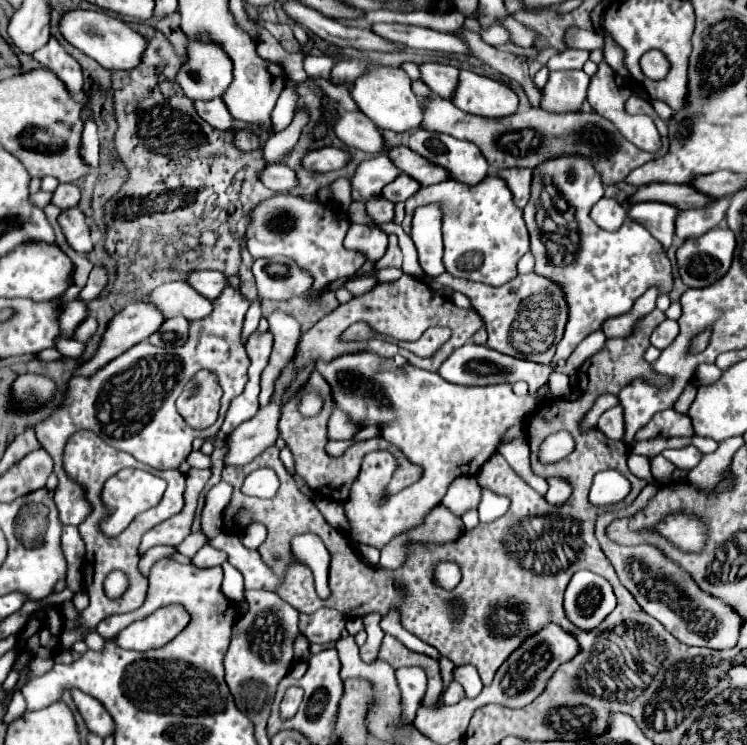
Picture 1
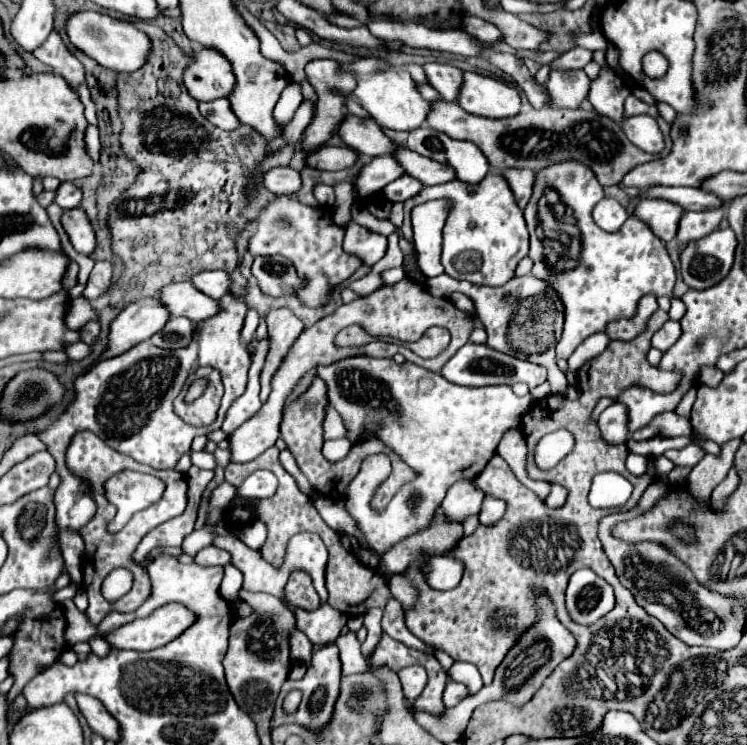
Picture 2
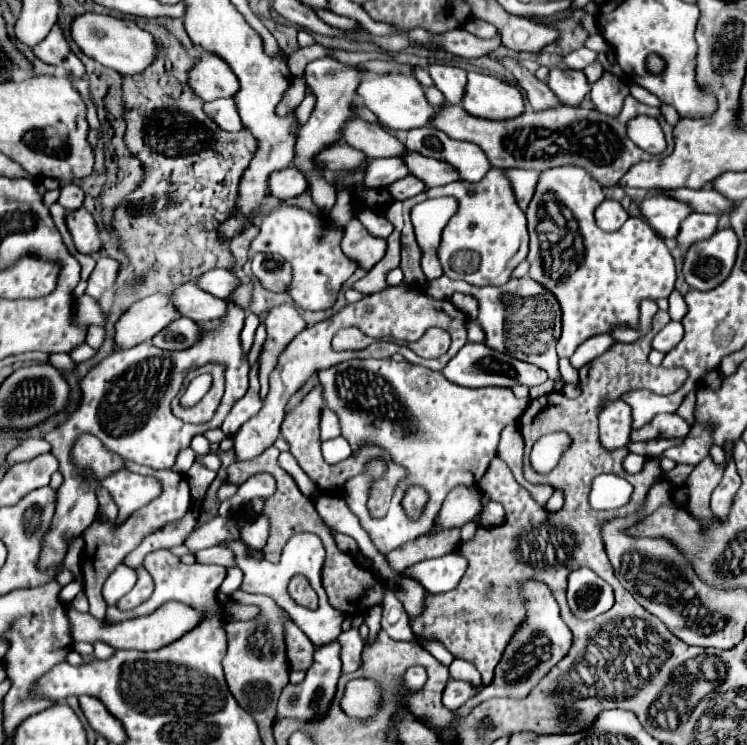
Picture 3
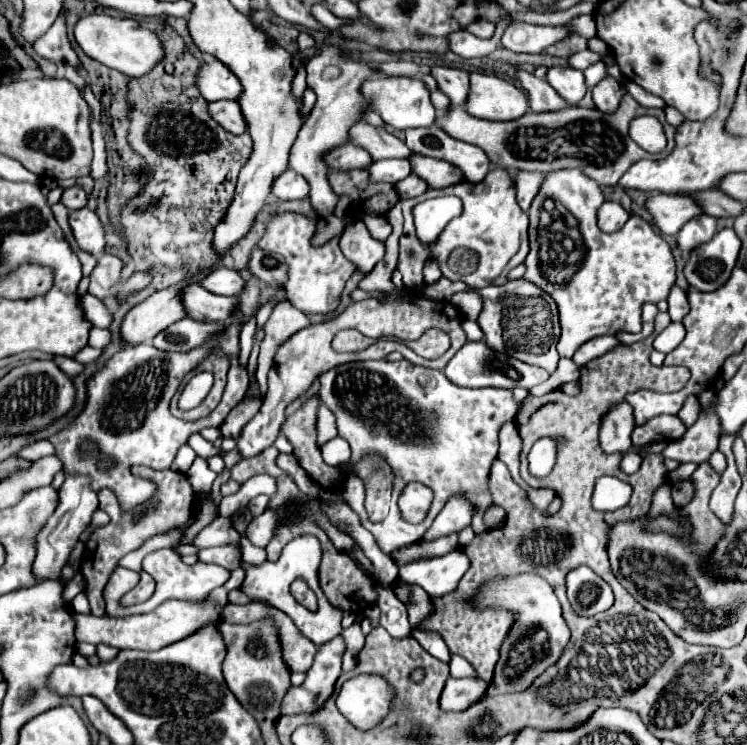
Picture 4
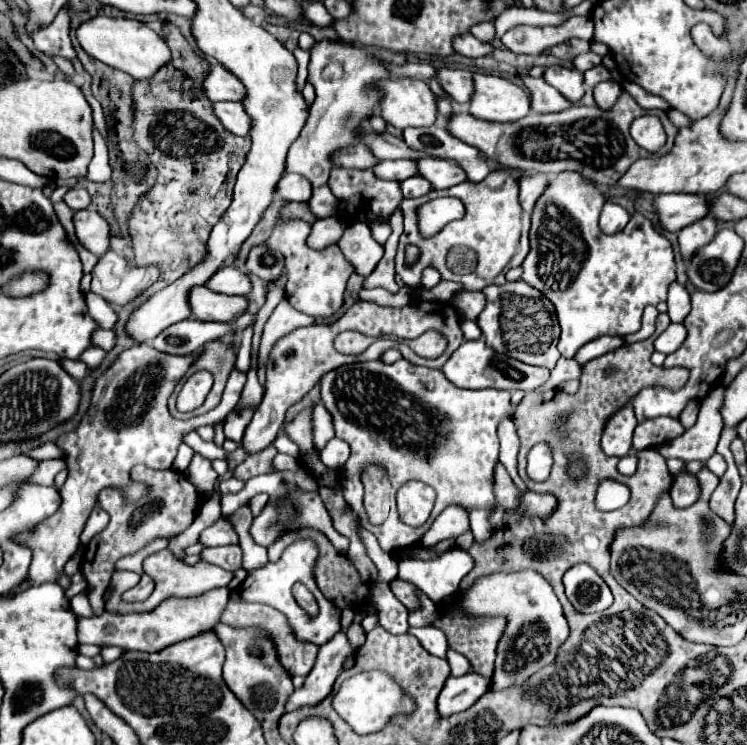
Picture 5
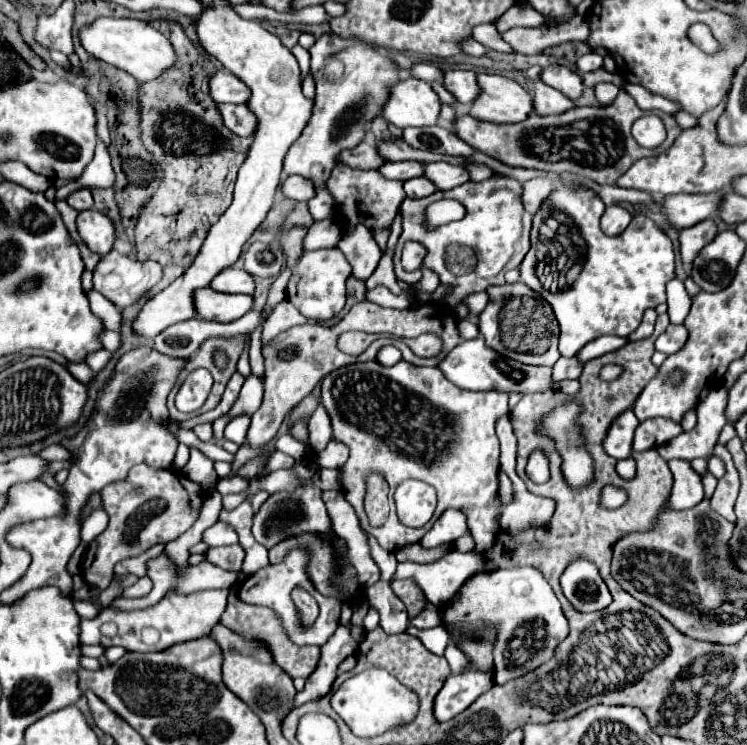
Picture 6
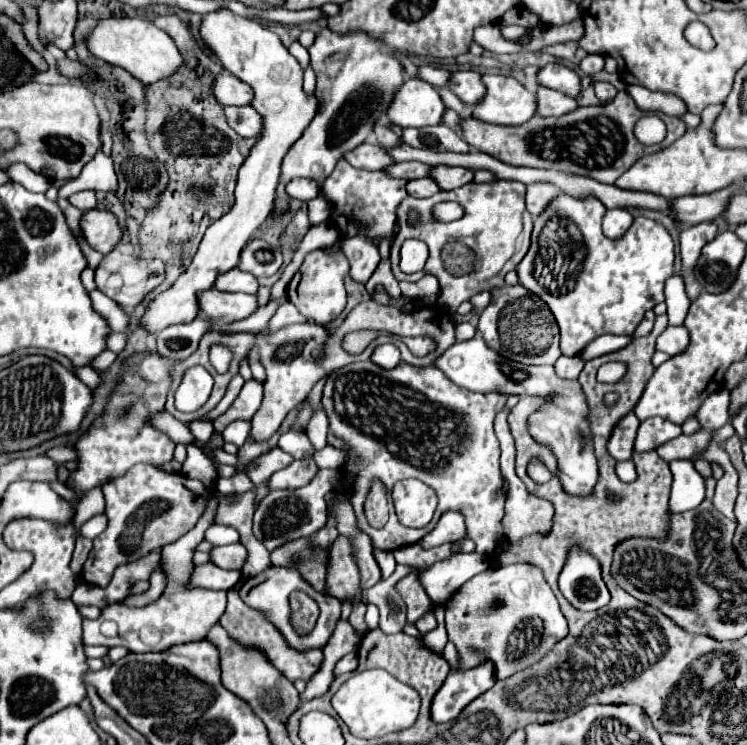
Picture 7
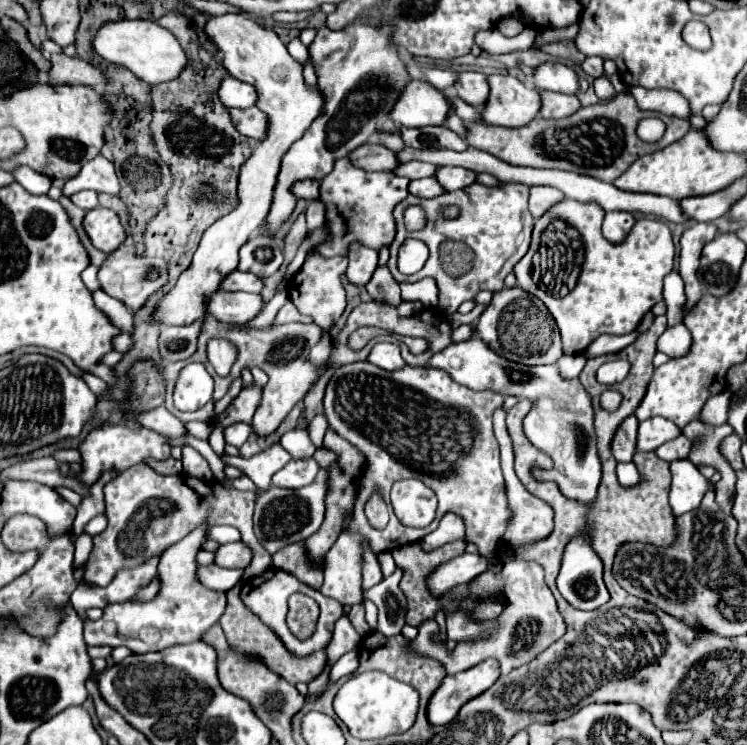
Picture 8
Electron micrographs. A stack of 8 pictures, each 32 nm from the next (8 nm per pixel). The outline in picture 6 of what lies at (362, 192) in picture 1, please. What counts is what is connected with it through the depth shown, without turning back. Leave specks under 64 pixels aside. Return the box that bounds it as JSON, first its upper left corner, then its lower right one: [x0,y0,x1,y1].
[380,162,424,180]

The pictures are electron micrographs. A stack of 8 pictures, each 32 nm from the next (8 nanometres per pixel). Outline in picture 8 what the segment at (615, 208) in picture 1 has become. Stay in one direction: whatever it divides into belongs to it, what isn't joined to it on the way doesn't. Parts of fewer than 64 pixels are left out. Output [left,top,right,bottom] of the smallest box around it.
[602,212,636,244]

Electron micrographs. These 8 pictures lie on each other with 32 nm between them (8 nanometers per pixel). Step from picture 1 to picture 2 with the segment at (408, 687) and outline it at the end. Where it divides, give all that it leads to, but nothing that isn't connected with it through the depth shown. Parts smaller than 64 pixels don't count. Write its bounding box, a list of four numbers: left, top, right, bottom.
[398,666,426,712]

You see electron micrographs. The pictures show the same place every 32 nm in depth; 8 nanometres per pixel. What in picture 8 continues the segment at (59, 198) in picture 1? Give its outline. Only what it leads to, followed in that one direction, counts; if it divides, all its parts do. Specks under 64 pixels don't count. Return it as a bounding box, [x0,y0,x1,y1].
[70,190,98,210]

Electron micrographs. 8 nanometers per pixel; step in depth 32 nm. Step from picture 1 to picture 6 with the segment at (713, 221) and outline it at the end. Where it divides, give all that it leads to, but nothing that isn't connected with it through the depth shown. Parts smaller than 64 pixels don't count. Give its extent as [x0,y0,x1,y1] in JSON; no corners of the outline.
[680,220,716,266]

